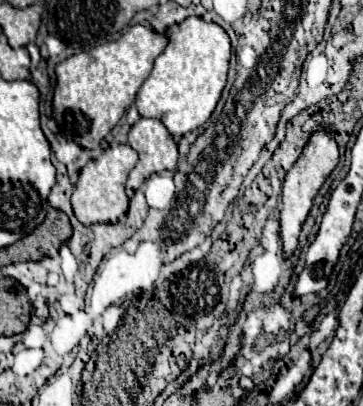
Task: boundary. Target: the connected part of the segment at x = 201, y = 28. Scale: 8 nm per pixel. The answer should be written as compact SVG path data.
M190 16L168 30L168 46L156 58L154 70L136 94L136 108L144 118L158 118L170 134L186 134L202 126L214 112L226 86L230 38L214 22Z

